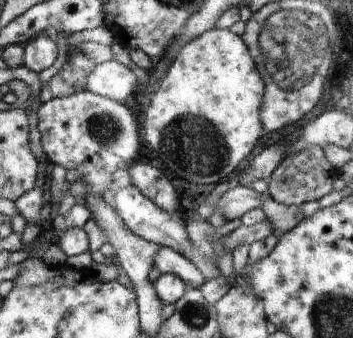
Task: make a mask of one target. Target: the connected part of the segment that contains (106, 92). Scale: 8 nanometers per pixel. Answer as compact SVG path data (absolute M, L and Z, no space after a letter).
M116 60L99 63L86 79L87 91L110 98L111 100L116 100L120 103L129 102L131 96L136 98L140 86L141 85L137 81L137 77L135 77L133 71Z

